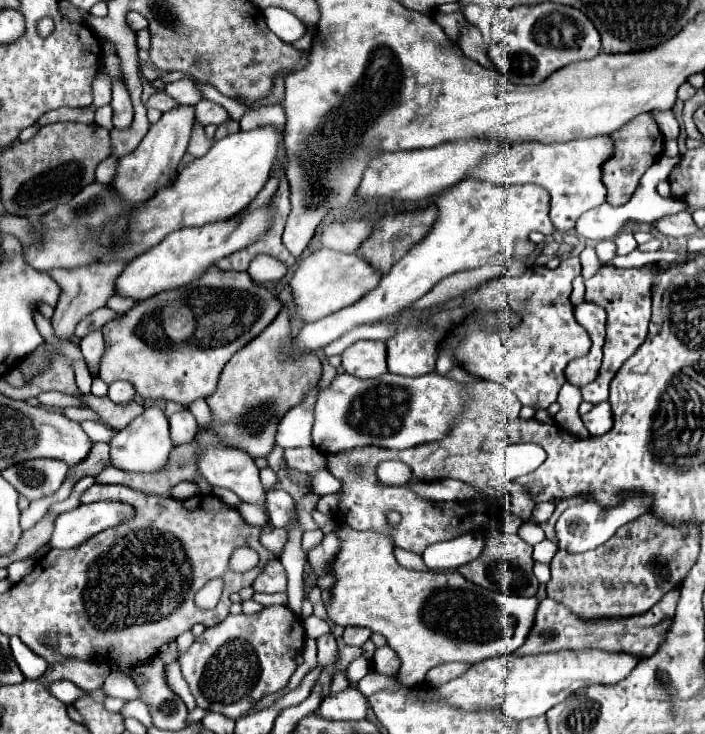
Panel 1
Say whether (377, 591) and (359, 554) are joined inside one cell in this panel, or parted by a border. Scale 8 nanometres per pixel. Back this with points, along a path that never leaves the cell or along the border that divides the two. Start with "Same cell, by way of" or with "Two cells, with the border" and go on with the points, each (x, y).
Same cell, by way of (372, 573)

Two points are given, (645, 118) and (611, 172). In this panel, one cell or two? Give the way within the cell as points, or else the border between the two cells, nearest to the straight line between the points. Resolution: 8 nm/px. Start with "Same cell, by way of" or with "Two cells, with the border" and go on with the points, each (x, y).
Same cell, by way of (627, 149)

